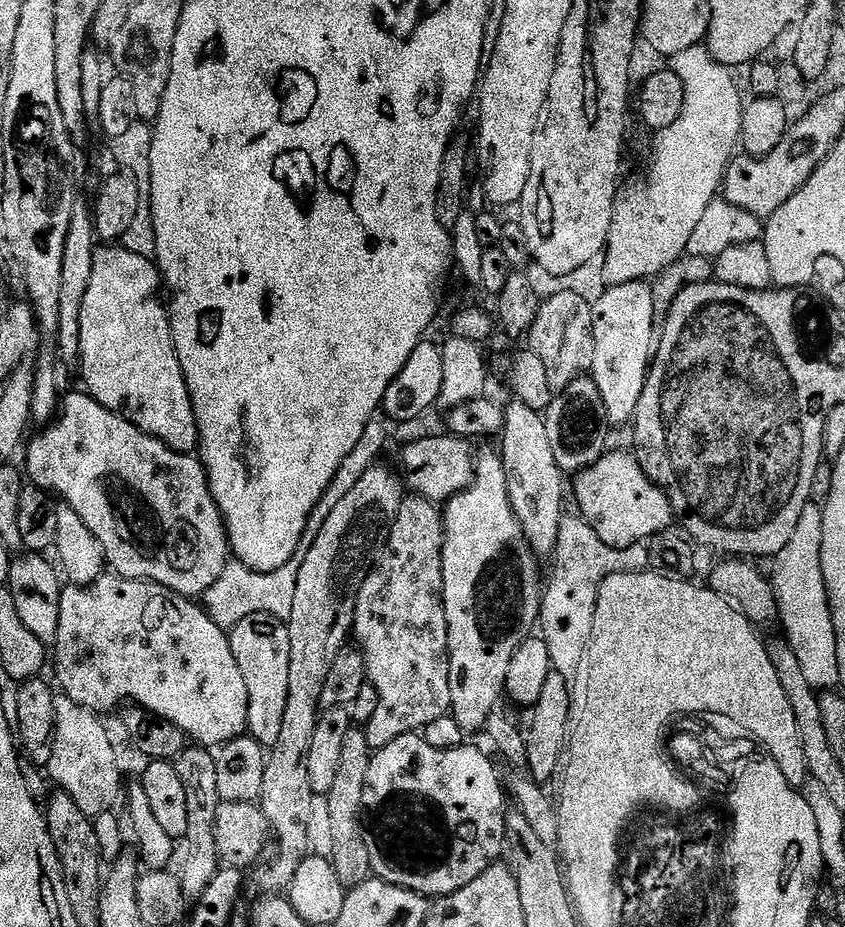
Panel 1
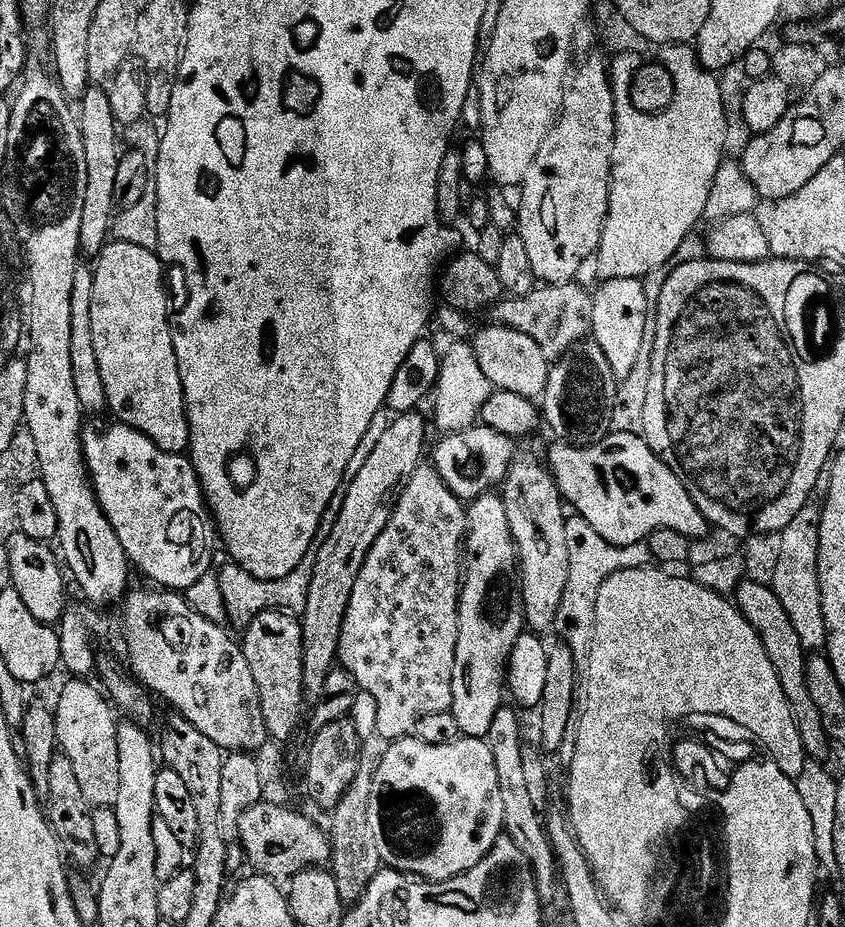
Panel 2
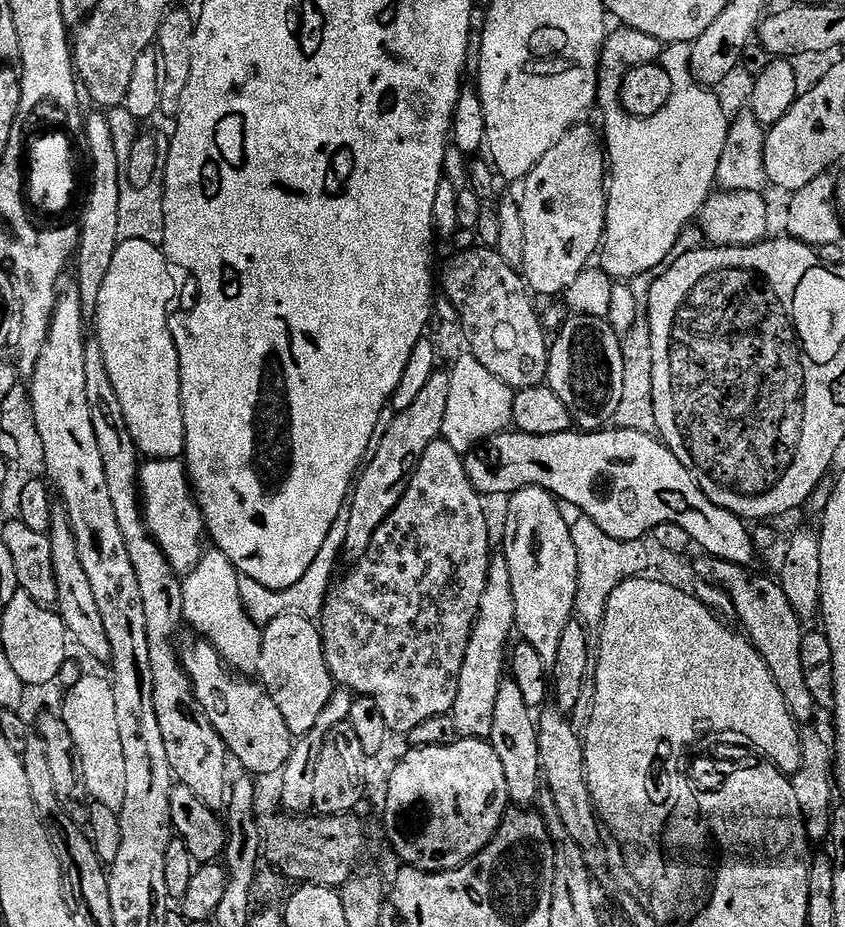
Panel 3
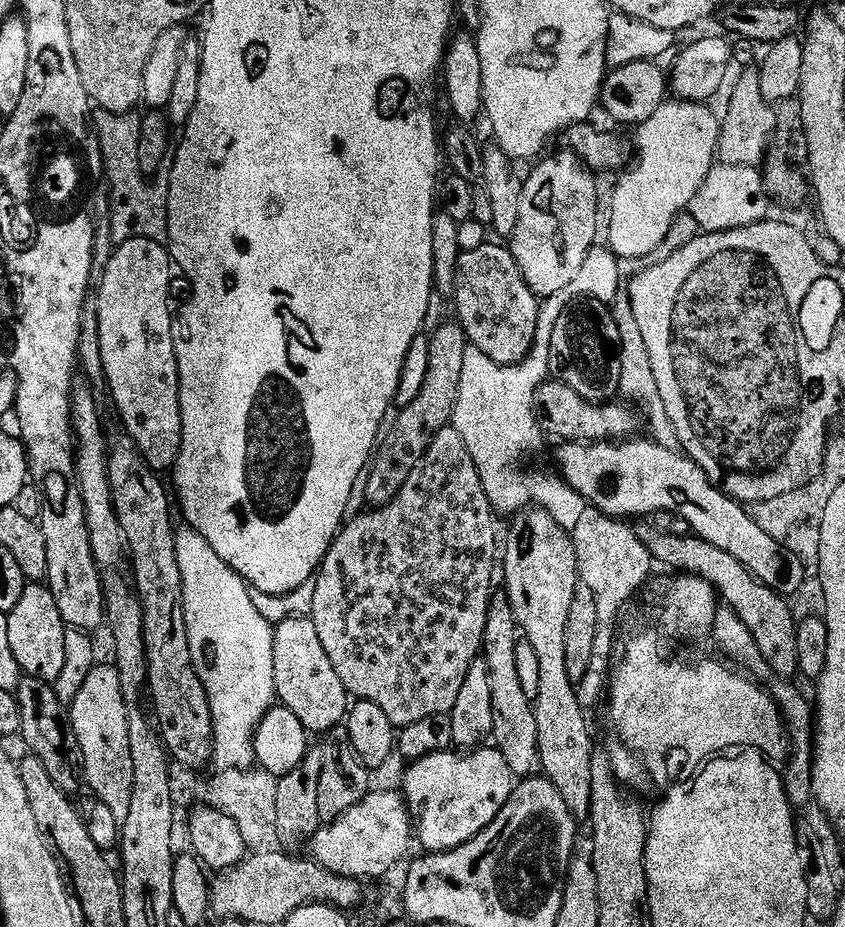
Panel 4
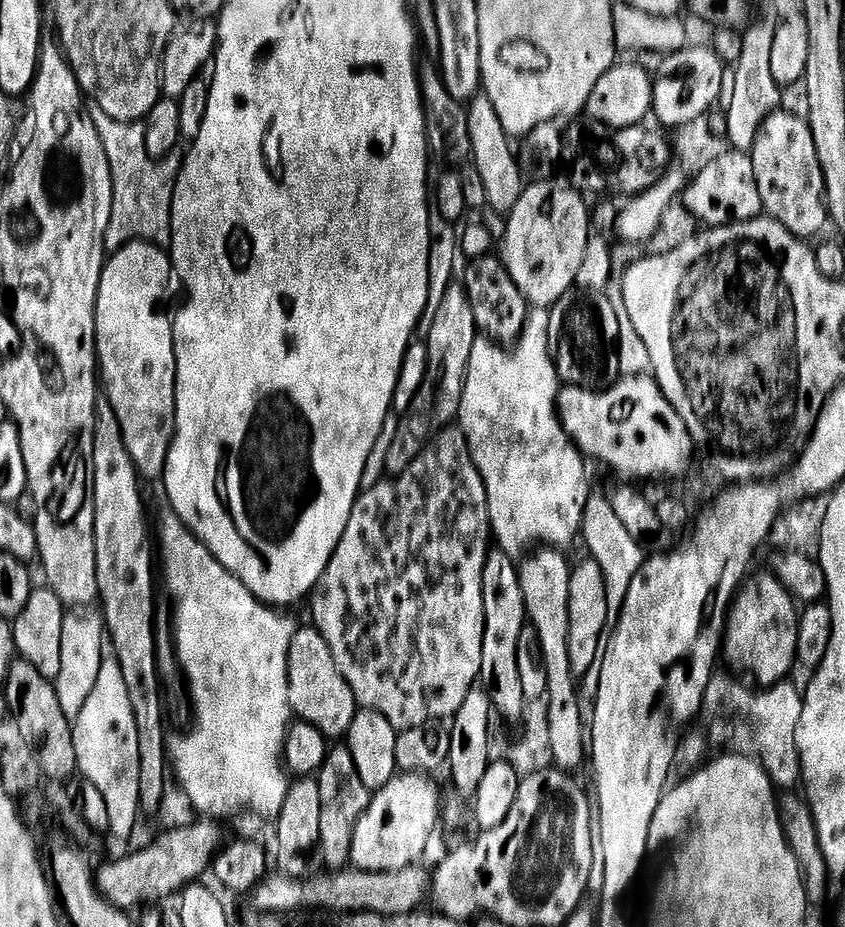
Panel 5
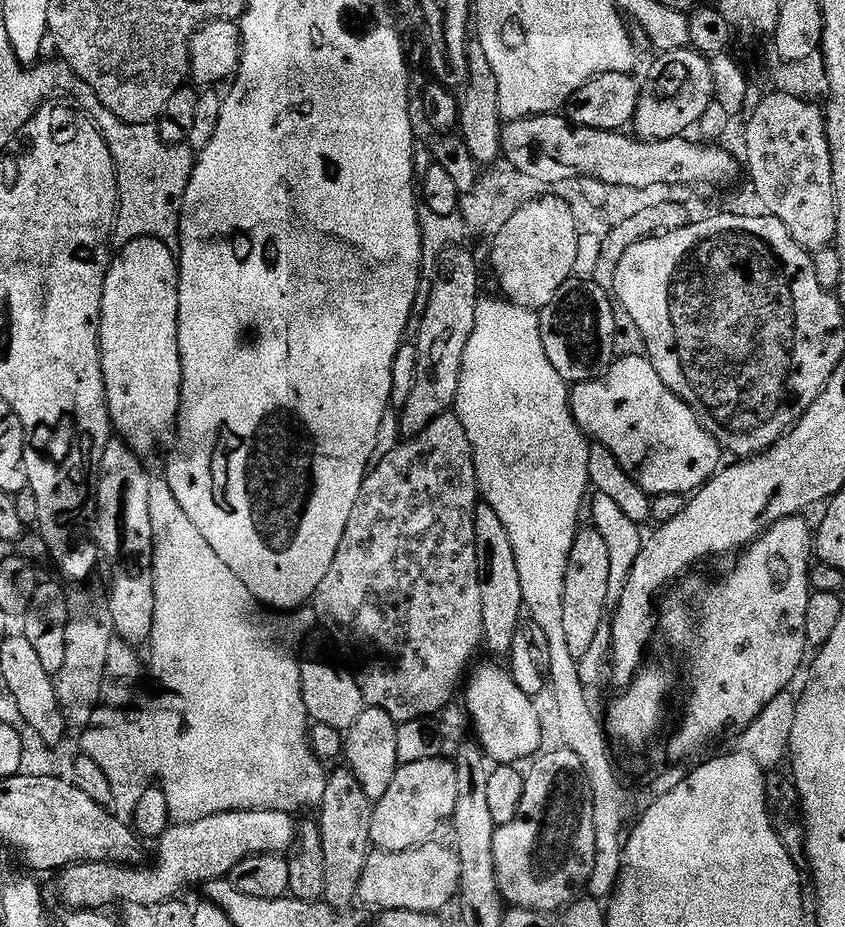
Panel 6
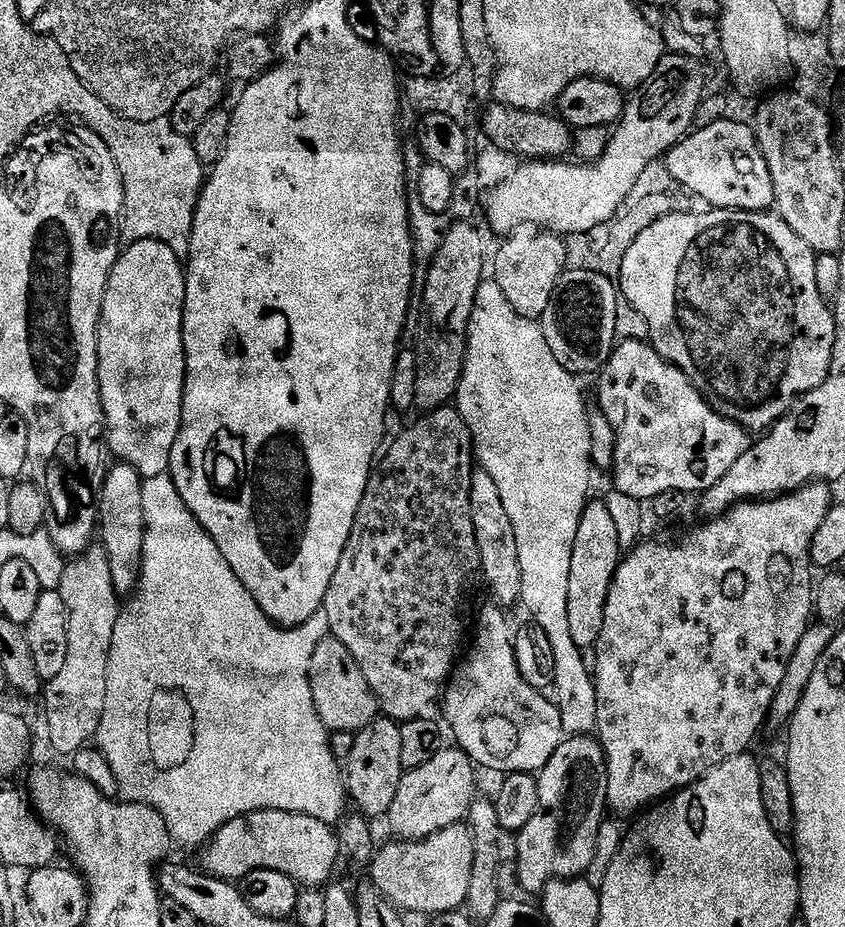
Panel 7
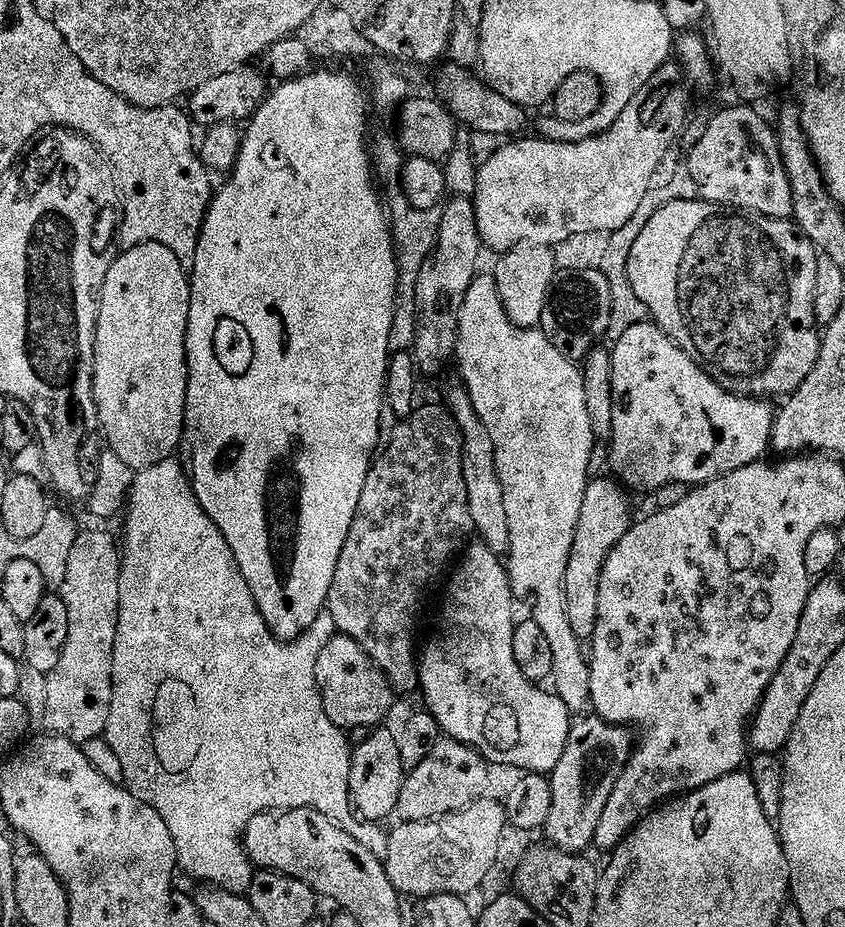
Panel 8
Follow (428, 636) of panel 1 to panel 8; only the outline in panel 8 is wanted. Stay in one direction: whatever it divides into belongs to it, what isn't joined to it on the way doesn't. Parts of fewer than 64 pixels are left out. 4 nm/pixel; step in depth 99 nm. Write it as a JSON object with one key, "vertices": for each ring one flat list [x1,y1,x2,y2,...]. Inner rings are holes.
{"vertices":[[443,403,428,404,425,408,423,405,417,407,414,414,410,414,395,426,397,428,393,430,392,437,389,440,387,437,382,451,375,457,372,469,368,471,366,486,362,486,362,498,358,498,358,510,354,514,354,522,350,526,350,534,346,538,346,546,342,546,342,558,338,558,338,570,334,570,334,582,330,582,330,594,328,595,326,610,334,618,334,626,337,633,354,638,354,642,358,642,358,646,362,646,362,650,366,650,369,658,384,671,384,676,392,684,393,689,397,693,403,694,403,692,412,691,415,693,418,688,416,623,420,620,420,611,424,608,424,599,427,598,428,591,432,588,432,583,440,575,443,577,453,567,457,557,463,553,466,545,473,539,474,529,472,527,472,519,470,518,470,498,466,498,466,478,462,474,462,458,464,457,462,434,458,430,451,412,448,411]]}

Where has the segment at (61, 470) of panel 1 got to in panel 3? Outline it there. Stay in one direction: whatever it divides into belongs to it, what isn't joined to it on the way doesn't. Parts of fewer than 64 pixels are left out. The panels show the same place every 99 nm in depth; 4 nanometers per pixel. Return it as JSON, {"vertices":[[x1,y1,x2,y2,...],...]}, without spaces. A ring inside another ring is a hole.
{"vertices":[[183,459,148,460,140,465,140,499,148,533,170,562,173,572,187,574,198,566,206,551,204,516,196,504]]}

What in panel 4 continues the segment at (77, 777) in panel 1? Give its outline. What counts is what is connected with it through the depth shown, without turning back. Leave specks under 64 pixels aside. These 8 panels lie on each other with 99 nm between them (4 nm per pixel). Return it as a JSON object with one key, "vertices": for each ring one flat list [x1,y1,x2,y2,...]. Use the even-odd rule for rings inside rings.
{"vertices":[[97,666,92,669,86,682,78,690,76,697,70,702,70,719,74,734,80,743,83,779,96,791,95,799,108,807,110,814,114,814,117,822,122,822,128,817,130,802,132,801,134,762,130,752,130,708,122,694,122,686,115,667]]}

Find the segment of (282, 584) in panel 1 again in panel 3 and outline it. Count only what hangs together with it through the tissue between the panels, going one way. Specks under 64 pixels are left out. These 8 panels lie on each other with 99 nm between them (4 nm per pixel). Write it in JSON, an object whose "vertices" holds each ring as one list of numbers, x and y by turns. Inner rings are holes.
{"vertices":[[347,510,338,514,334,518,334,526,330,526,330,534,326,534,326,542,322,542,322,550,318,550,318,558,310,565,310,570,302,574,294,586,290,586,281,592,270,590,249,576,243,577,240,581,240,597,244,603,244,609,248,612,248,617,255,624,265,625,274,618,278,618,284,612,299,612,307,620,319,621,324,614,324,603,328,601,332,588,332,574,336,570,336,559,341,559,344,550,344,539,346,538,346,526,350,522,350,514],[332,588,332,589,331,589]]}

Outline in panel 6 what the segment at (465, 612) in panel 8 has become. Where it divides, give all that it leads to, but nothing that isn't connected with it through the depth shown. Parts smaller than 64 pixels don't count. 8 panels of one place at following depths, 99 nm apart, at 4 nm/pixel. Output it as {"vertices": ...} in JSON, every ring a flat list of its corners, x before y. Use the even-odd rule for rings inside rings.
{"vertices":[[507,667,480,668,476,677,470,680,467,681,468,693,464,696,464,704,476,731,475,739,488,759,500,766,516,766,521,763,519,760,531,761,541,751,540,743,544,740,544,724,536,709,537,701,518,690,518,682,514,682]]}

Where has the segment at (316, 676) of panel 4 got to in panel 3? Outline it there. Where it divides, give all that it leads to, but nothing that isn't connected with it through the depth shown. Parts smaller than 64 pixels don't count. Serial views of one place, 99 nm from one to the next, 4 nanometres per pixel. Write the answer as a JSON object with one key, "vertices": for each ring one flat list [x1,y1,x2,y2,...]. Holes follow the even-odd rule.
{"vertices":[[284,612,263,625,258,680,274,706,282,712,293,737,305,736,314,722,318,722,318,714,326,710,326,702,330,702,334,691,319,627,299,612]]}

